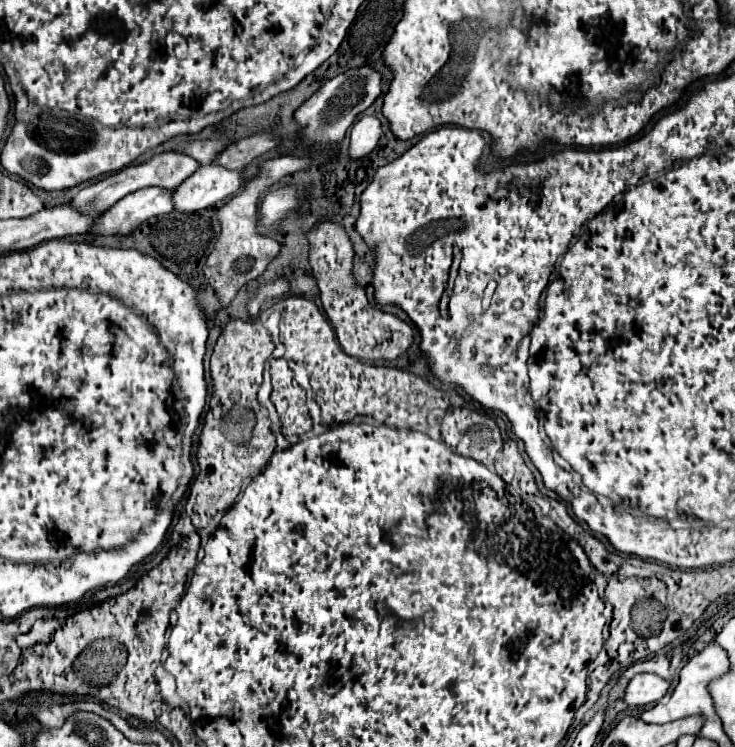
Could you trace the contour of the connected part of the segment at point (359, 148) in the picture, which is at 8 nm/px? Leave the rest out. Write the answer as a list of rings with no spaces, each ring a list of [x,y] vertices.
[[[374,116],[360,118],[351,127],[350,148],[348,148],[350,158],[356,160],[370,154],[376,148],[380,136],[382,136],[382,124],[378,118]]]

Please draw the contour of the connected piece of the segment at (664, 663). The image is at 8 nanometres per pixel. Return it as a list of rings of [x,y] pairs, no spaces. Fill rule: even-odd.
[[[658,654],[658,656],[654,656],[654,658],[650,658],[650,660],[644,660],[644,662],[636,662],[634,668],[644,670],[644,672],[654,672],[654,674],[666,678],[666,680],[672,680],[670,662],[668,662],[668,658],[666,658],[664,654]]]

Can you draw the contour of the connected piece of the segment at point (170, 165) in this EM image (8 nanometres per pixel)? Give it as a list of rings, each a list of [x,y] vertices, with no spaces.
[[[164,152],[164,154],[156,154],[150,160],[142,162],[142,164],[134,164],[128,166],[84,190],[80,190],[72,202],[90,202],[90,198],[98,198],[98,202],[102,202],[102,210],[112,208],[120,198],[124,198],[130,192],[136,192],[140,188],[148,188],[148,186],[178,186],[180,182],[184,182],[188,176],[192,176],[196,170],[200,168],[200,164],[186,156],[186,154],[178,154],[178,152]]]

